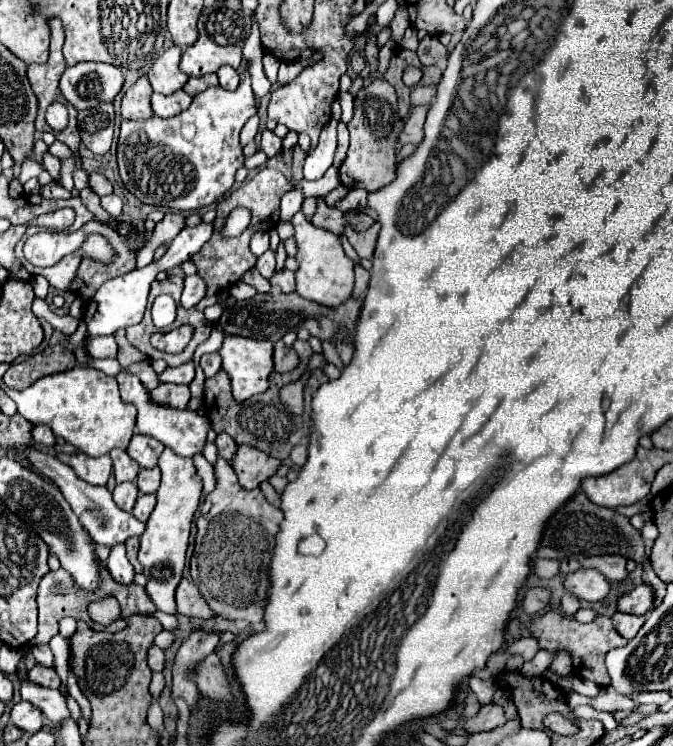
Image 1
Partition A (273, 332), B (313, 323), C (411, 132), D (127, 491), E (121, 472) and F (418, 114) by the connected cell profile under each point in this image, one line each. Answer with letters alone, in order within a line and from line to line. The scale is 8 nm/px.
A B
C F
D
E

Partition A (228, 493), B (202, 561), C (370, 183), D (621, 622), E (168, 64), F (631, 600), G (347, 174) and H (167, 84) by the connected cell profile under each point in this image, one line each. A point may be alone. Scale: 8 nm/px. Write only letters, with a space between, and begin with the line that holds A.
A B
C G
D
E H
F

